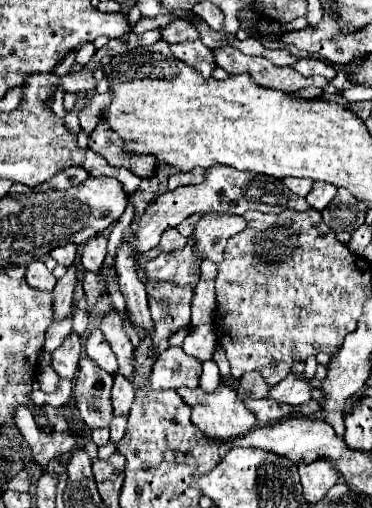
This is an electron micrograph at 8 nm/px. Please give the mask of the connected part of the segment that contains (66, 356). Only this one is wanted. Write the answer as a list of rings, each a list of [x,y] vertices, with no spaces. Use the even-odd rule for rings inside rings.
[[[74,330],[66,336],[60,348],[52,352],[52,368],[68,380],[74,380],[74,374],[78,374],[78,360],[80,360],[80,334]]]

